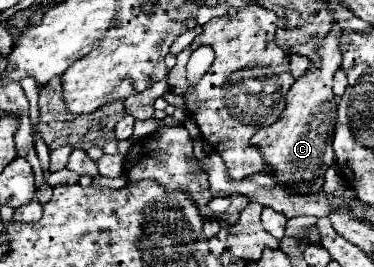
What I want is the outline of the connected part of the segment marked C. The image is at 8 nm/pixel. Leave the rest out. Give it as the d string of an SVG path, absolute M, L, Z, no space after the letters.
M334 22L332 30L320 40L316 54L320 56L320 64L312 64L300 76L286 96L286 108L276 124L264 128L264 132L256 132L252 144L260 146L268 164L268 170L276 174L278 184L284 184L288 190L296 194L312 194L320 192L324 184L324 170L334 164L332 152L332 132L336 126L336 100L332 92L334 72L342 64L340 52L340 26Z

